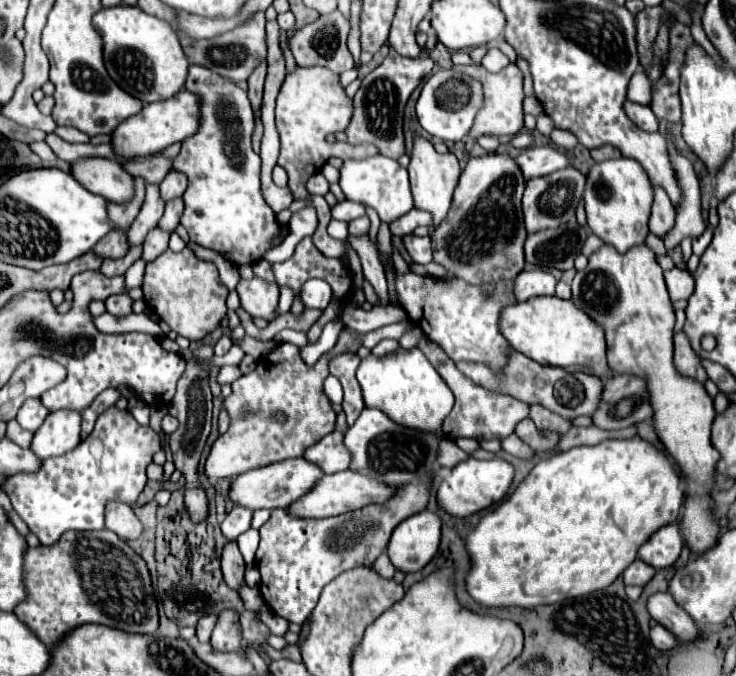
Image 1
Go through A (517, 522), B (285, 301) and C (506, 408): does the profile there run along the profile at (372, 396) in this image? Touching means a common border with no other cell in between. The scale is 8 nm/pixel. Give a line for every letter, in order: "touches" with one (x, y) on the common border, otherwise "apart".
A: apart
B: apart
C: touches (445, 383)

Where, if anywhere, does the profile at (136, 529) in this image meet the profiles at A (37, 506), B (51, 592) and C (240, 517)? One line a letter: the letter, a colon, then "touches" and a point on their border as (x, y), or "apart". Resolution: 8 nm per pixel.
A: touches (113, 501)
B: touches (116, 534)
C: apart

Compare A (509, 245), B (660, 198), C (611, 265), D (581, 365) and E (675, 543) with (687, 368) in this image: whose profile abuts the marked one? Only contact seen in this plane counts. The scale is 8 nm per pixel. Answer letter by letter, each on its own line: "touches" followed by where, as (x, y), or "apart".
A: apart
B: apart
C: touches (677, 370)
D: apart
E: apart

